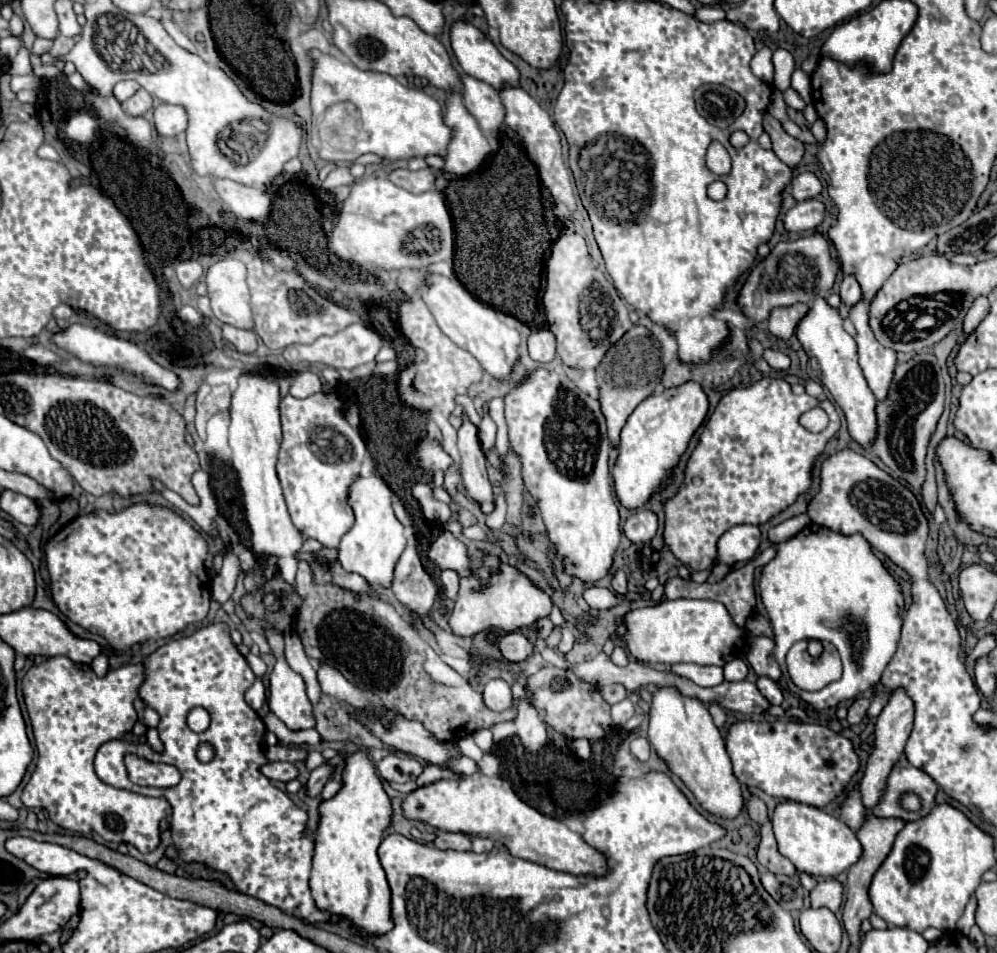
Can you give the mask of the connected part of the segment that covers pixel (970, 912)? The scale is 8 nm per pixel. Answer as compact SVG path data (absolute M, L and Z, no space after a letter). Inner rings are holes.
M973 893L967 907L965 907L963 917L957 921L957 931L961 931L963 935L969 935L969 929L975 925L975 907L977 907L977 899L975 899L975 893Z

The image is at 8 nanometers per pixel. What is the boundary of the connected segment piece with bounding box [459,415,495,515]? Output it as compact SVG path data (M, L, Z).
M463 415L463 427L459 429L459 451L463 489L475 503L479 503L481 511L489 515L495 509L495 499L485 471L485 453L477 439L477 427L467 419L467 415Z

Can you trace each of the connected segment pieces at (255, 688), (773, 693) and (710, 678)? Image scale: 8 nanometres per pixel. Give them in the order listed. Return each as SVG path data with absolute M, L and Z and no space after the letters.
M257 677L255 683L251 685L251 689L245 693L245 701L247 701L255 711L259 711L259 709L263 707L263 703L265 703L265 685L263 685L263 679L261 679L261 677Z
M759 677L759 679L757 679L757 689L761 691L761 695L763 695L771 705L781 705L783 695L781 695L781 689L777 687L775 681L771 681L769 677Z
M677 663L671 667L671 671L693 681L699 687L715 687L725 681L723 667L703 667L703 665L695 665L695 663Z

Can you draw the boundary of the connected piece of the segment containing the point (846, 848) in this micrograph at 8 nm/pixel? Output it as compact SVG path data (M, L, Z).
M795 801L777 805L773 813L773 833L779 843L779 853L787 857L797 867L797 871L809 873L813 877L837 877L855 865L863 853L855 831L851 831L843 821L823 813L817 807Z

